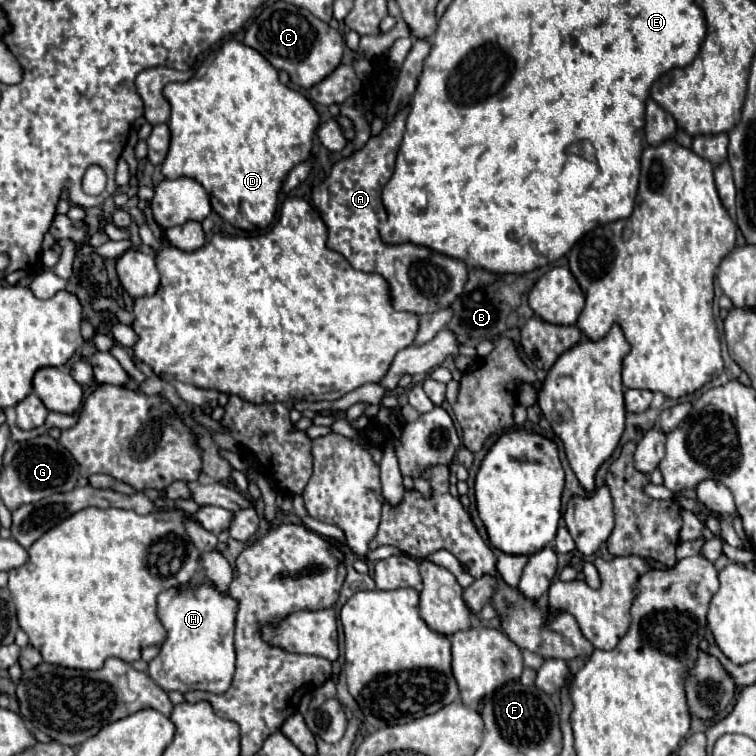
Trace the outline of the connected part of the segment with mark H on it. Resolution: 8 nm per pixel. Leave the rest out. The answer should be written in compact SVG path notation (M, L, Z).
M210 582L202 586L190 584L184 590L166 590L158 596L158 616L168 630L168 636L162 644L160 656L156 656L150 666L150 678L164 688L166 692L190 692L206 690L214 694L226 692L232 684L234 670L234 618L236 618L236 600L228 594L218 592Z

